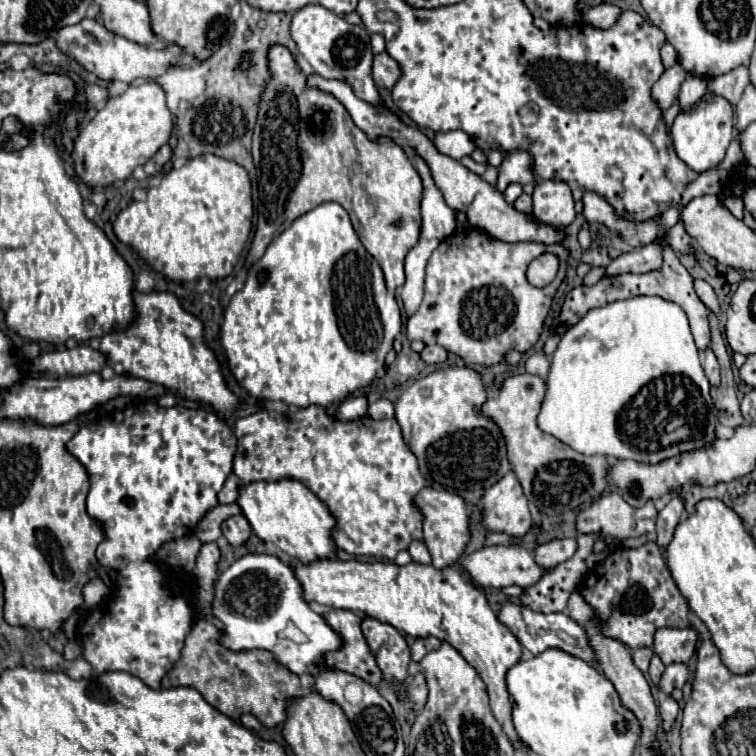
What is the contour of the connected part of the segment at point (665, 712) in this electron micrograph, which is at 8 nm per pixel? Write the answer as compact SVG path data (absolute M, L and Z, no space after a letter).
M670 695L666 699L662 699L662 703L660 703L660 721L662 721L662 731L664 733L674 725L678 709L680 709L678 703Z

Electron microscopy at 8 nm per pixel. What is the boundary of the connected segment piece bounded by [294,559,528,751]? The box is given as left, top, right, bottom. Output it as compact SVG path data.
M320 559L308 565L298 565L296 577L302 583L304 589L304 599L306 601L316 601L326 607L338 607L338 609L348 609L354 613L364 613L368 617L374 617L382 623L394 625L398 631L404 631L410 637L438 637L440 641L450 643L454 649L462 653L462 657L478 671L482 681L488 687L490 695L490 707L496 717L496 721L502 725L504 733L512 741L516 749L528 751L526 745L518 739L514 727L512 727L512 703L510 703L510 693L506 687L506 673L510 667L514 667L520 657L522 657L522 645L520 641L498 621L496 613L490 609L486 595L466 581L456 569L436 569L432 565L420 565L420 563L408 563L404 567L398 567L394 563L360 563L360 561L330 561L330 559Z

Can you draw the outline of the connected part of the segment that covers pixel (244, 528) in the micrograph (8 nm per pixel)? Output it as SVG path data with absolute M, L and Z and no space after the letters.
M240 513L240 515L234 515L222 523L222 533L232 547L238 547L248 541L248 537L252 535L252 527L250 527L248 519Z

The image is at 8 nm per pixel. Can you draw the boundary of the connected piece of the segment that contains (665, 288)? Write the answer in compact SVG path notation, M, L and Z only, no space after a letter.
M665 230L659 233L662 239L663 248L663 263L660 269L656 271L648 271L648 273L642 273L642 275L634 275L634 273L624 273L624 275L616 275L616 277L604 277L600 279L596 285L592 287L586 287L586 285L580 285L580 287L574 287L568 295L566 295L566 301L562 305L562 313L560 317L554 321L554 325L558 323L566 323L566 325L574 325L578 323L590 309L596 309L596 307L604 307L612 301L620 301L620 299L630 299L630 297L636 297L636 295L658 295L666 301L674 301L678 303L684 313L688 315L688 321L690 321L690 329L692 329L692 335L694 335L694 341L696 345L702 349L702 347L708 347L710 345L710 329L708 329L708 309L706 305L698 299L696 291L694 291L694 279L690 277L690 273L684 269L684 265L678 261L678 255L668 247L668 243L665 238Z

